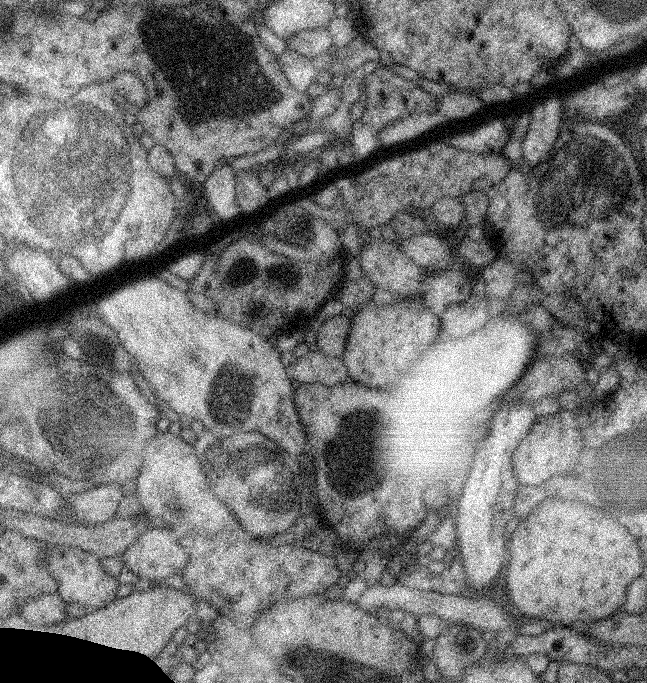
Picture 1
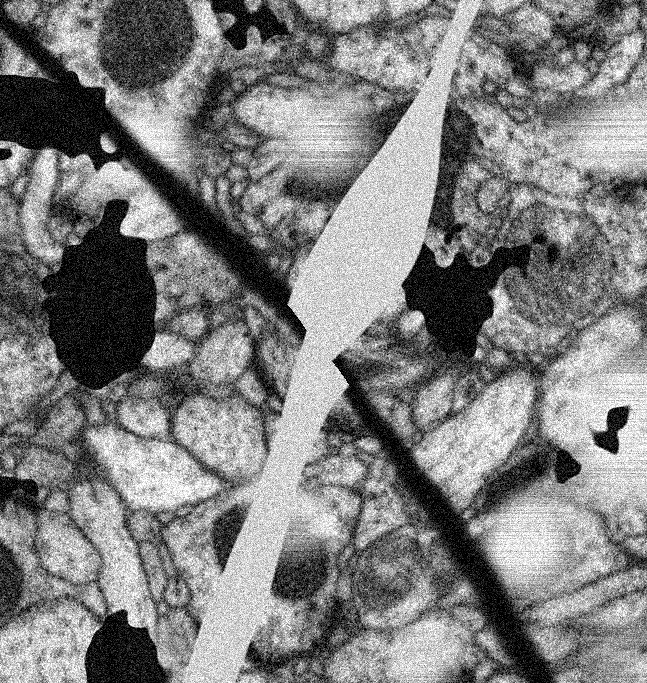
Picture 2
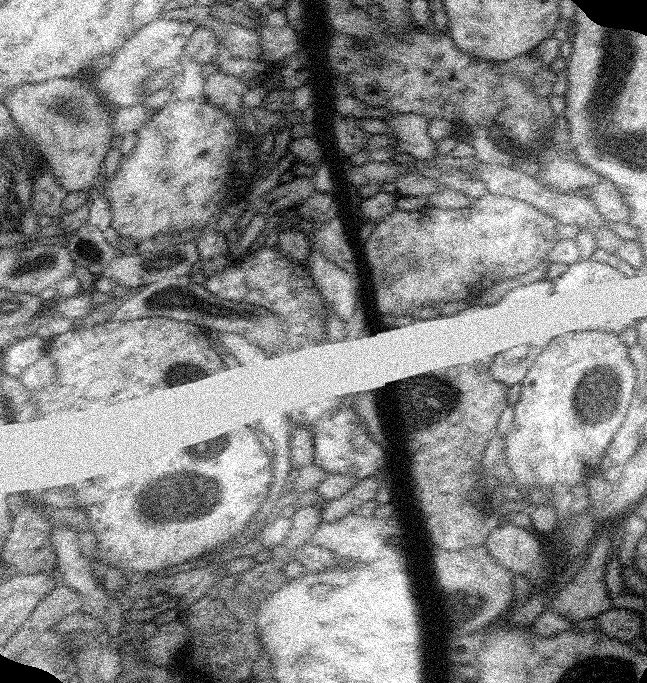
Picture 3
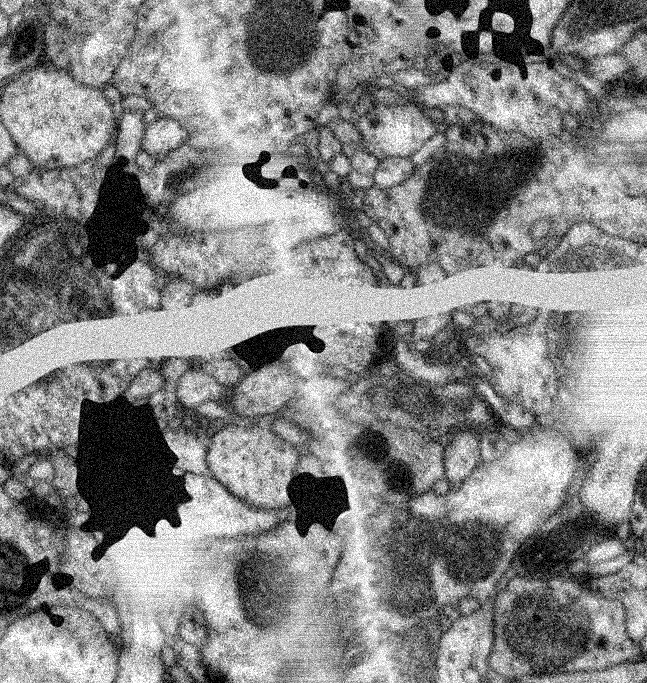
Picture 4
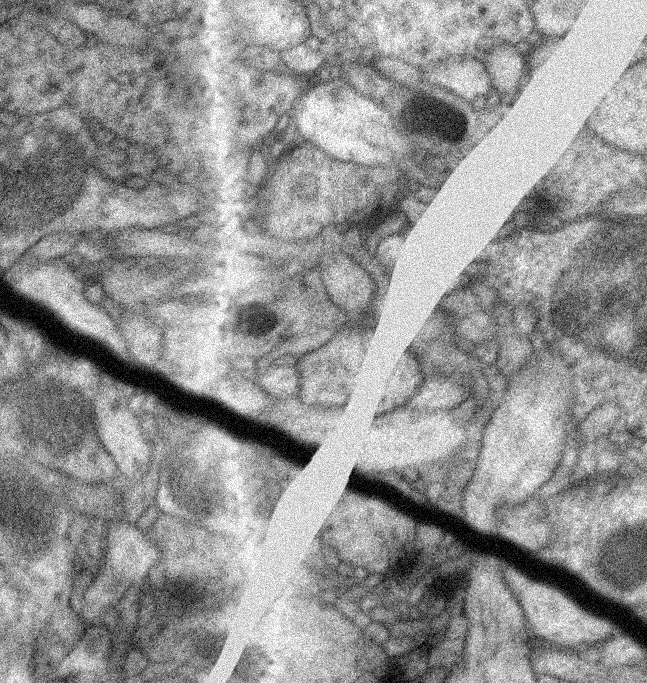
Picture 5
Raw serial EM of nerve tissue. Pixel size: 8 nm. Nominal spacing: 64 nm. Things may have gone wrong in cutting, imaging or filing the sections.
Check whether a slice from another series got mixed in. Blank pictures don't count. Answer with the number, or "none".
3

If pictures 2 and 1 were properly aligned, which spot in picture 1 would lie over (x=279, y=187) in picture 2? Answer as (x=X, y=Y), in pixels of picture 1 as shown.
(x=279, y=95)

